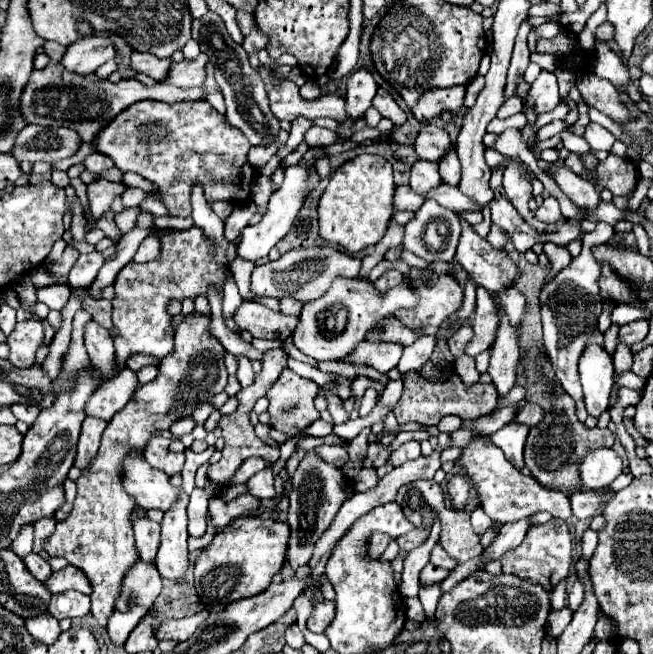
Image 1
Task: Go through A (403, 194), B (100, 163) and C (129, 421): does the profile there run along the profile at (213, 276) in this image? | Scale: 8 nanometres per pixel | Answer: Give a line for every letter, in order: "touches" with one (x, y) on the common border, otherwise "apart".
A: apart
B: apart
C: touches (173, 345)

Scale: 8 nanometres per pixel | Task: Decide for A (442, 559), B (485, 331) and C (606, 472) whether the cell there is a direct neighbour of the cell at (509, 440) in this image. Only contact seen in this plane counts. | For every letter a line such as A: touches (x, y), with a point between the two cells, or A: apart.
A: apart
B: apart
C: apart

